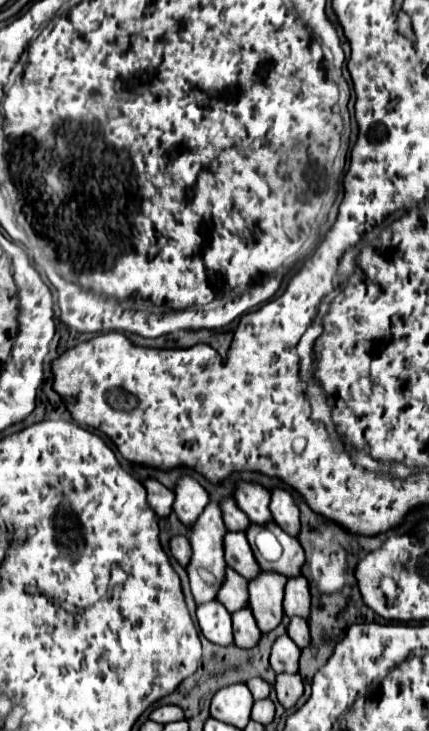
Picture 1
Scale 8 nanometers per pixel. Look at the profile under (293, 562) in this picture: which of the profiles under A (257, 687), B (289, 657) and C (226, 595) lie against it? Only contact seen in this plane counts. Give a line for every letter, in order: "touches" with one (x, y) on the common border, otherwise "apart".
A: apart
B: apart
C: apart

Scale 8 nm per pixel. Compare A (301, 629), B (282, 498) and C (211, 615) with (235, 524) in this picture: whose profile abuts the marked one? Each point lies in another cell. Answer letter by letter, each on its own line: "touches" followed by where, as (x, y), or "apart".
A: apart
B: apart
C: apart

